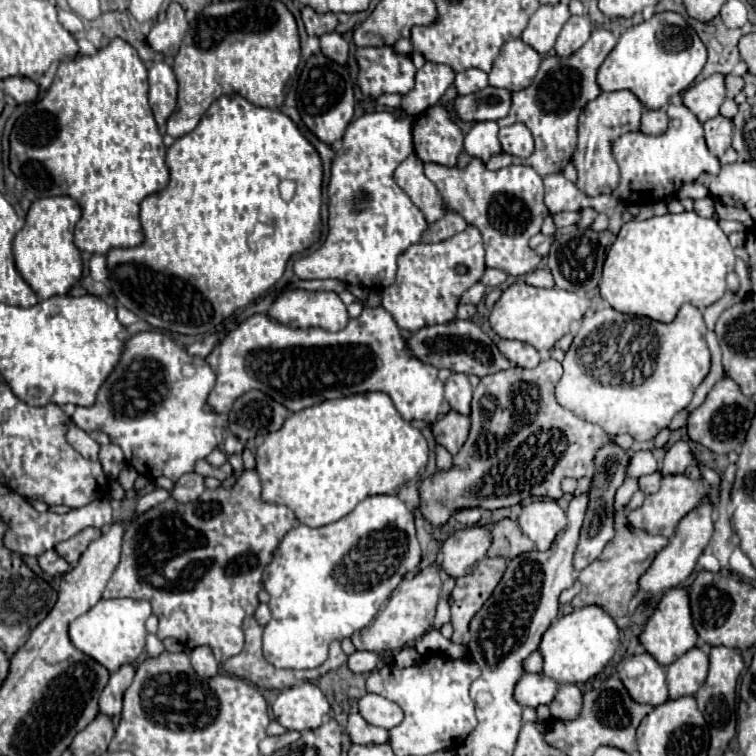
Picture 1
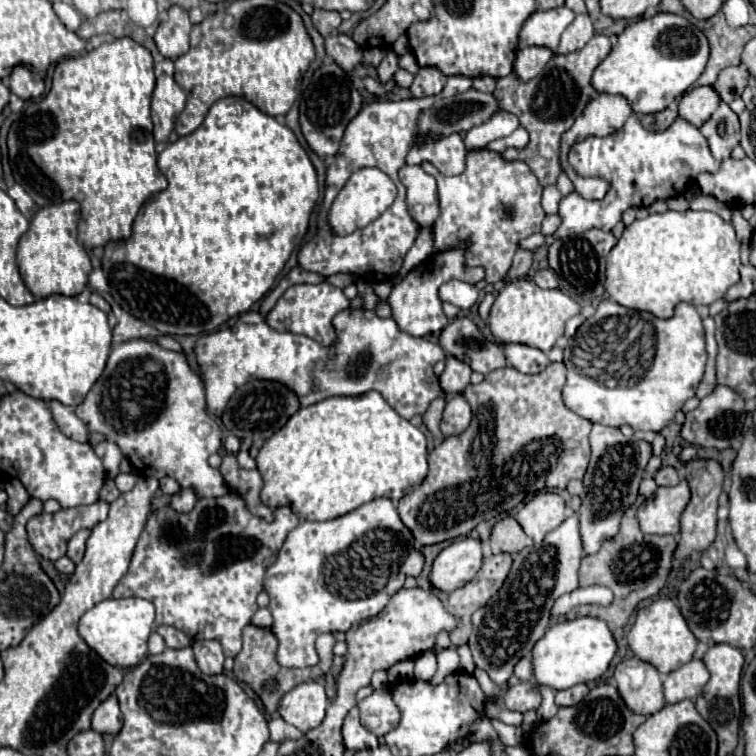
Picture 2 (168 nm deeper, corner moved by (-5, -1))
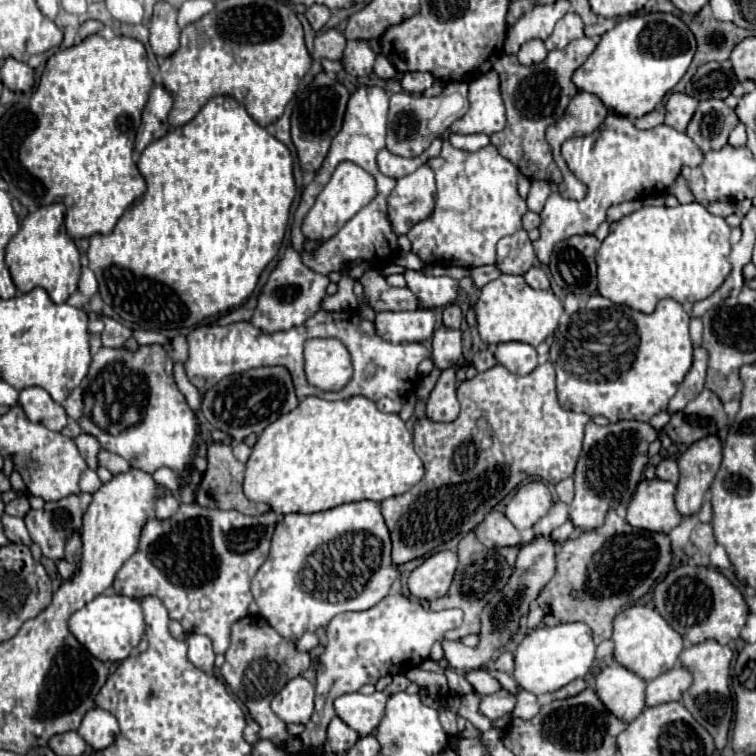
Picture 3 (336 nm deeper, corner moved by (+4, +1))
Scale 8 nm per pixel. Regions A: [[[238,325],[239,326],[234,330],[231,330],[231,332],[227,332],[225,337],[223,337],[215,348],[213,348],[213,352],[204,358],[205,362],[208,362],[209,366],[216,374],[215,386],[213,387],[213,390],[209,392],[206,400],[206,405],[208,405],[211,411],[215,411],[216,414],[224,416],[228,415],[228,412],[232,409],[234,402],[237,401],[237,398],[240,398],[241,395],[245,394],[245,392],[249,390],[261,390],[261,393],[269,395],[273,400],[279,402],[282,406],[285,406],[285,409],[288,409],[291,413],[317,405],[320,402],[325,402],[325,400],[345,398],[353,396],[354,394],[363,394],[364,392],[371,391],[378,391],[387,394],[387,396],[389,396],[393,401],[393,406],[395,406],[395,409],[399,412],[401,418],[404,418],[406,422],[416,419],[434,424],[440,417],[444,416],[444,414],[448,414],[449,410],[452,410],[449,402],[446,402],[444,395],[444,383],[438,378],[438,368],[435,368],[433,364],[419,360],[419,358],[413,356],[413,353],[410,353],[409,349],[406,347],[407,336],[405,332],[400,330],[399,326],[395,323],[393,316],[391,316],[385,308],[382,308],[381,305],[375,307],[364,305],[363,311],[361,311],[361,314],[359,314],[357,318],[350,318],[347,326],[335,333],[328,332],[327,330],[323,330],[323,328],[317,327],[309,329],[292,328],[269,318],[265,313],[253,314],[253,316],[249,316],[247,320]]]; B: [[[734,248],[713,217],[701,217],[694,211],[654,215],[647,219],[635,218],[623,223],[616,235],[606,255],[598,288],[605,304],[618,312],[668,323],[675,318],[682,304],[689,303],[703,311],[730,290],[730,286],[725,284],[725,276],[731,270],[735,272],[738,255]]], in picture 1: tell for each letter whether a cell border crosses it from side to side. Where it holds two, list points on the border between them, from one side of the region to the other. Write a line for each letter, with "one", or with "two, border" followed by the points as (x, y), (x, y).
A: one
B: one

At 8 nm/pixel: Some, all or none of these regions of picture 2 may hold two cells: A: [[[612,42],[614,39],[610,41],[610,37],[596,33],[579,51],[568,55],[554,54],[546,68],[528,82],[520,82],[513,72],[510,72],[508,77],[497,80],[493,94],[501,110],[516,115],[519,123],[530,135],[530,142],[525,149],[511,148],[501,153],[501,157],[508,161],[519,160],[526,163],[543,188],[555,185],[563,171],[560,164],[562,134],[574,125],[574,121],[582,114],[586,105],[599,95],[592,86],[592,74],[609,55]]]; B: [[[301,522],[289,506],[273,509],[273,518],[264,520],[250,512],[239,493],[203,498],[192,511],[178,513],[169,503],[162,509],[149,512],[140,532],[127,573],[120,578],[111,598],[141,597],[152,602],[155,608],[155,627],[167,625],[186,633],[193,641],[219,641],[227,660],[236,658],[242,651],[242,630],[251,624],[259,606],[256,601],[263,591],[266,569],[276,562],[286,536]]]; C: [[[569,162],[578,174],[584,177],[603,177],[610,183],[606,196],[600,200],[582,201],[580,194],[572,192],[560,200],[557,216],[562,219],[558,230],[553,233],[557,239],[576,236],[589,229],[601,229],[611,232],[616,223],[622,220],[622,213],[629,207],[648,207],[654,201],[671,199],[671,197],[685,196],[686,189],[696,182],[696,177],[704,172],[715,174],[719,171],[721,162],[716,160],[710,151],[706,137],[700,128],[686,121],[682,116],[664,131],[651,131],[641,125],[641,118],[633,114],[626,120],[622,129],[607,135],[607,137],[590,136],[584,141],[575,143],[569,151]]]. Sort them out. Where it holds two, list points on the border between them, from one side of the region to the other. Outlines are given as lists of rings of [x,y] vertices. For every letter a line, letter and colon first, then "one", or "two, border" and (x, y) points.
A: one
B: one
C: one

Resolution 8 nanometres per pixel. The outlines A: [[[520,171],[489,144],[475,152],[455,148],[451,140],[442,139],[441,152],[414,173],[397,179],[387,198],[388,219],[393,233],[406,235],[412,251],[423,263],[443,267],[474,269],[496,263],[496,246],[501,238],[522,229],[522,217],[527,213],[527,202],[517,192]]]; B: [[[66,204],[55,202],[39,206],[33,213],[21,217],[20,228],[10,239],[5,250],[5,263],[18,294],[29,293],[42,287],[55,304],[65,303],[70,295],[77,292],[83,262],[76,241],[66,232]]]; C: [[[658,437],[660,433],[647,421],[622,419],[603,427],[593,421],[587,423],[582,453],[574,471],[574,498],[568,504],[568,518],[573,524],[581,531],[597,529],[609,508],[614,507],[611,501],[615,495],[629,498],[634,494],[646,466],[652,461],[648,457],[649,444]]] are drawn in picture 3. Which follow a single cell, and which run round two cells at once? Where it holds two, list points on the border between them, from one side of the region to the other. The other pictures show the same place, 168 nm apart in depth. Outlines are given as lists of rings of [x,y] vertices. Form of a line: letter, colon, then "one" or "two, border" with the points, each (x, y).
A: two, border (425, 164), (434, 172), (434, 209), (424, 219), (419, 220), (406, 234)
B: one
C: one

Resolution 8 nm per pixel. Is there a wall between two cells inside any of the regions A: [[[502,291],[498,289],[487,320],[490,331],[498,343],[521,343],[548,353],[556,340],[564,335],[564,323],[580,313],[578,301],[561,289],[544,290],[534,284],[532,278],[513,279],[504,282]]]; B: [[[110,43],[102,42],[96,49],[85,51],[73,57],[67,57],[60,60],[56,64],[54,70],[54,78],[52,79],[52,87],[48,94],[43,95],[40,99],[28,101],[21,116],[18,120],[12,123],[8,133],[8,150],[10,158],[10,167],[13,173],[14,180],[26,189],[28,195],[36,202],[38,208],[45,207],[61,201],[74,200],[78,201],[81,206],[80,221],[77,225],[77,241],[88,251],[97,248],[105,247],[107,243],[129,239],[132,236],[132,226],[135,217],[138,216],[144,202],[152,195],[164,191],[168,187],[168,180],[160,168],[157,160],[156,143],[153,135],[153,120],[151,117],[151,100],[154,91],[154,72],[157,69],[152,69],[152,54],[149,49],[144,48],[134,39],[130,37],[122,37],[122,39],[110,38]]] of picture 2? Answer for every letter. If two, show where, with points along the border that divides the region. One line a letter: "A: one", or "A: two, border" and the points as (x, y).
A: one
B: one

